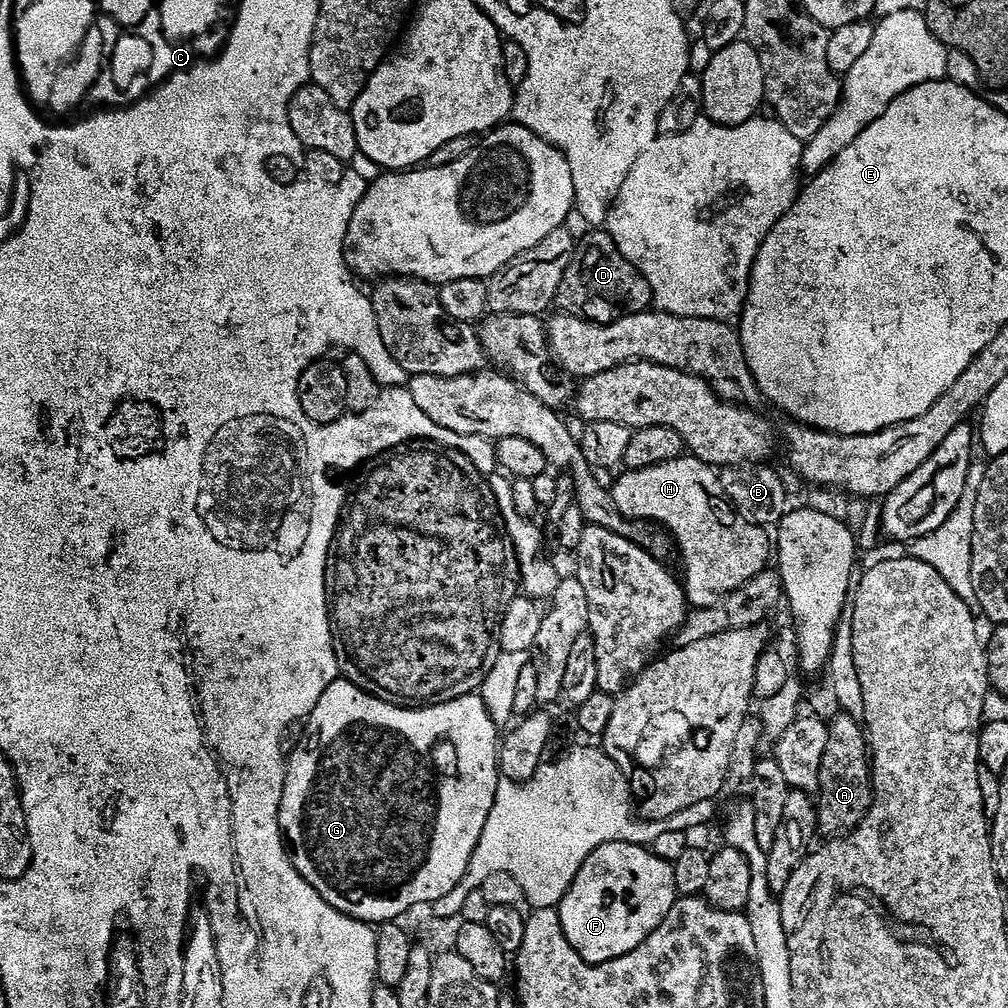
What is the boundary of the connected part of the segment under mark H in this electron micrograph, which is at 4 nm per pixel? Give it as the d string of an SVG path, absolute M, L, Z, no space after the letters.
M681 458L667 460L665 464L658 466L628 470L623 474L625 476L610 488L618 510L629 520L645 522L657 520L672 531L673 538L680 543L680 556L684 559L684 576L682 575L684 594L688 597L692 608L714 606L721 596L738 590L746 582L750 582L750 578L754 578L769 567L768 555L773 555L774 552L769 533L767 536L764 533L767 531L761 525L751 524L732 507L724 495L722 482L713 465L703 464L695 458Z

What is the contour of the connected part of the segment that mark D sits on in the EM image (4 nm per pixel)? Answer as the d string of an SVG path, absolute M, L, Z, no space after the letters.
M592 230L576 245L576 253L562 278L555 307L561 313L590 320L594 324L613 324L624 316L647 312L653 307L650 282L618 250L604 230Z

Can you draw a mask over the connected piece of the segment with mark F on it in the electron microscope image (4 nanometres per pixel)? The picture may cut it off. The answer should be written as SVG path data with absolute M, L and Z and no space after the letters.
M610 842L598 846L598 850L586 858L582 870L578 870L570 890L558 905L558 911L562 930L576 953L588 964L605 964L642 946L642 942L646 942L646 938L650 938L650 934L662 926L666 914L670 914L677 899L674 870L669 861L658 858L642 844Z

